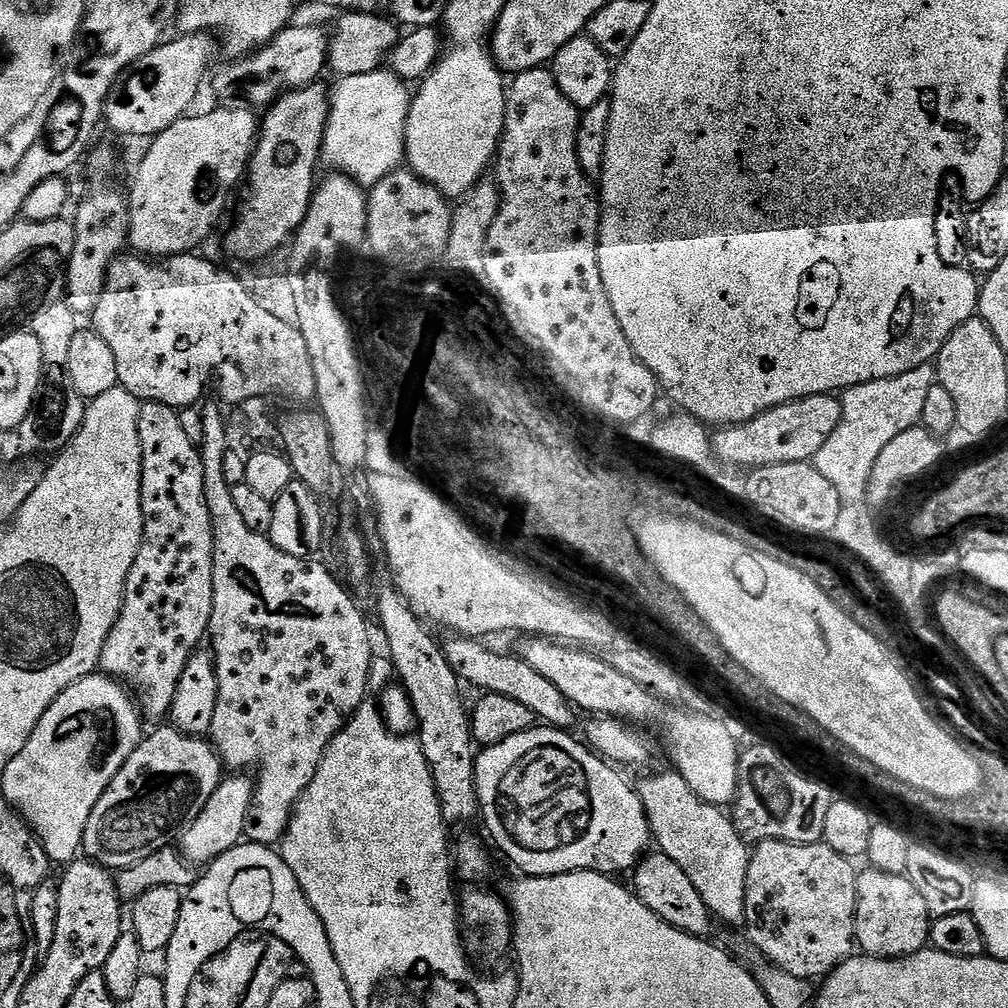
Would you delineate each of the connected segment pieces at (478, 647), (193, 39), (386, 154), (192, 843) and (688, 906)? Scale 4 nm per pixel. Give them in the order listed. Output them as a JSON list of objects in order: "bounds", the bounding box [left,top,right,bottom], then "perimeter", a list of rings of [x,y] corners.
[{"bounds":[442,635,578,730],"perimeter":[[[453,635],[452,640],[444,640],[442,647],[450,666],[456,671],[457,676],[465,685],[473,684],[476,688],[481,688],[481,693],[502,694],[502,698],[514,698],[514,702],[522,702],[522,706],[527,706],[536,716],[537,721],[545,725],[559,728],[561,730],[571,729],[572,723],[578,715],[577,709],[550,682],[550,678],[542,678],[538,670],[530,670],[526,662],[521,660],[519,655],[499,656],[492,648],[487,648],[487,643],[476,638]]]},{"bounds":[104,34,212,138],"perimeter":[[[180,34],[177,37],[177,40],[169,39],[154,50],[150,50],[150,54],[134,62],[132,67],[117,80],[104,107],[104,120],[114,131],[121,132],[124,136],[151,138],[162,130],[174,126],[174,122],[182,119],[191,109],[188,107],[195,102],[196,95],[204,84],[204,75],[212,64],[212,48],[204,41],[207,39],[200,34]]]},{"bounds":[320,70,413,186],"perimeter":[[[391,70],[342,76],[335,82],[336,89],[333,87],[330,92],[328,124],[324,127],[324,144],[320,148],[323,167],[349,176],[361,186],[377,184],[379,180],[397,171],[405,163],[404,135],[413,93],[409,85]]]},{"bounds":[178,774,254,866],"perimeter":[[[232,774],[229,780],[228,777],[221,779],[218,790],[210,794],[210,802],[206,802],[202,814],[198,814],[196,821],[183,829],[178,847],[190,864],[207,866],[245,839],[244,827],[252,805],[254,784],[244,776],[247,775]]]},{"bounds":[631,851,714,938],"perimeter":[[[649,851],[644,859],[636,865],[631,876],[631,891],[636,893],[636,897],[645,906],[654,910],[654,914],[658,914],[658,918],[670,922],[670,926],[691,936],[708,938],[713,935],[711,932],[714,917],[708,911],[706,902],[702,902],[702,894],[698,894],[698,890],[694,890],[694,882],[690,882],[690,878],[686,878],[682,866],[678,866],[678,862],[671,860],[665,852]]]}]

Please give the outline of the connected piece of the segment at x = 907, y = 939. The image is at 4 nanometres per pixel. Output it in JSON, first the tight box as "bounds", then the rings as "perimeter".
{"bounds":[856,866,933,958],"perimeter":[[[868,866],[856,877],[856,942],[865,956],[902,958],[929,947],[933,915],[922,894],[904,874],[890,874]]]}

